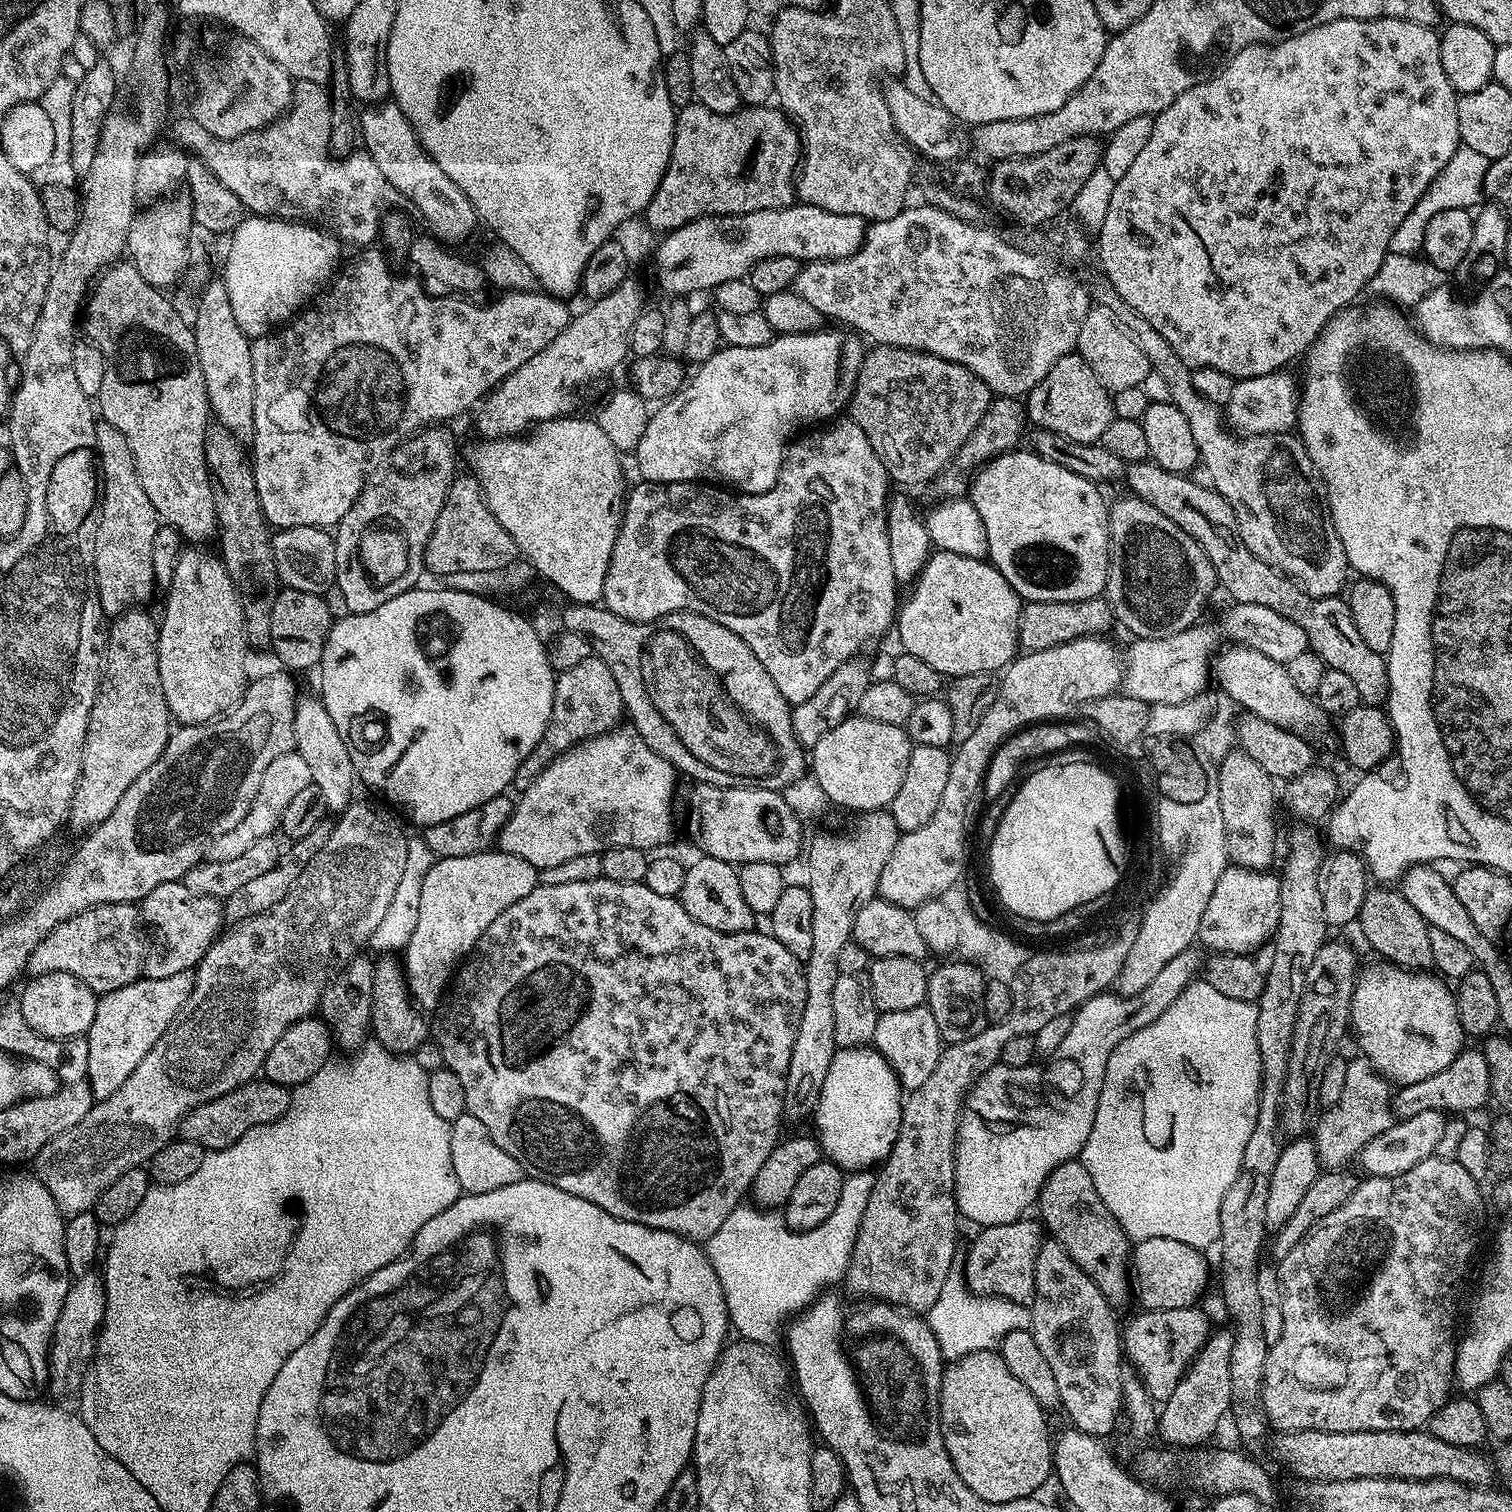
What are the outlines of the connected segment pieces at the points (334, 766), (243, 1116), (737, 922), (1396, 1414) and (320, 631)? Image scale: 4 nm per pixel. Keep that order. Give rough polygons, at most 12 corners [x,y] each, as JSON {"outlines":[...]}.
{"outlines":[[[301,695],[296,746],[328,812],[354,800],[352,759],[323,700]],[[257,1078],[191,1108],[178,1136],[205,1150],[282,1118],[285,1085]],[[713,856],[687,865],[678,897],[710,930],[753,931],[739,871]],[[1369,1176],[1278,1261],[1273,1429],[1415,1432],[1453,1395],[1481,1181]],[[287,587],[270,610],[270,652],[293,673],[319,665],[334,623],[318,593]]]}

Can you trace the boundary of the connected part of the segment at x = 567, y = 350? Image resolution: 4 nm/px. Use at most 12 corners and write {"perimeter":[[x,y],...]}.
{"perimeter":[[624,279],[575,313],[475,413],[518,436],[575,409],[575,392],[629,359],[646,306]]}

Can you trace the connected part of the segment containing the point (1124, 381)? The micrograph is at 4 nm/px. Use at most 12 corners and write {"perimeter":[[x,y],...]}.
{"perimeter":[[1089,307],[1075,351],[1109,393],[1152,371],[1142,346]]}

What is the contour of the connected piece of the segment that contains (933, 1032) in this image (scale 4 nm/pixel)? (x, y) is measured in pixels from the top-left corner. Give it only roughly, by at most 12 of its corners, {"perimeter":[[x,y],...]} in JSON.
{"perimeter":[[926,1006],[879,1013],[871,1043],[904,1090],[942,1051]]}

